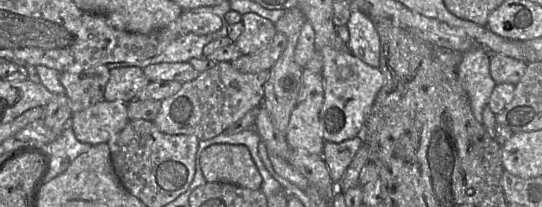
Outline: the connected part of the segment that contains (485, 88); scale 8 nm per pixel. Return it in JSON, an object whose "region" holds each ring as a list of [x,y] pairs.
{"region":[[[474,47],[462,53],[462,61],[456,69],[459,81],[465,89],[473,114],[483,123],[483,110],[496,87],[490,72],[492,53],[482,47]]]}

